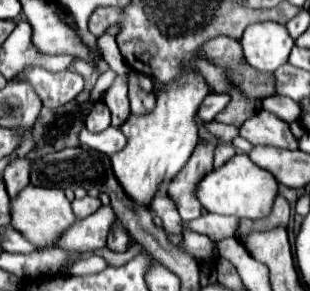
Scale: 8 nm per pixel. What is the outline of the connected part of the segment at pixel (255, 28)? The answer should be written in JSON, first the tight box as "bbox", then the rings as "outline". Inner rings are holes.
{"bbox":[240,21,294,73],"outline":[[[276,21],[252,23],[240,37],[246,61],[258,71],[274,73],[280,65],[288,61],[290,49],[294,47],[292,37],[286,27]]]}

